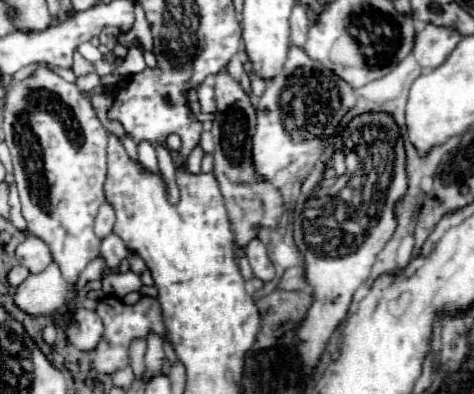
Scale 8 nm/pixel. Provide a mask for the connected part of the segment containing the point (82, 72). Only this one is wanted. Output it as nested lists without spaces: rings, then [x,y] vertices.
[[[76,52],[76,54],[74,54],[74,66],[72,66],[72,70],[74,70],[74,74],[76,74],[76,76],[86,76],[86,74],[96,72],[94,64],[92,64],[92,62],[88,62],[80,52]]]

